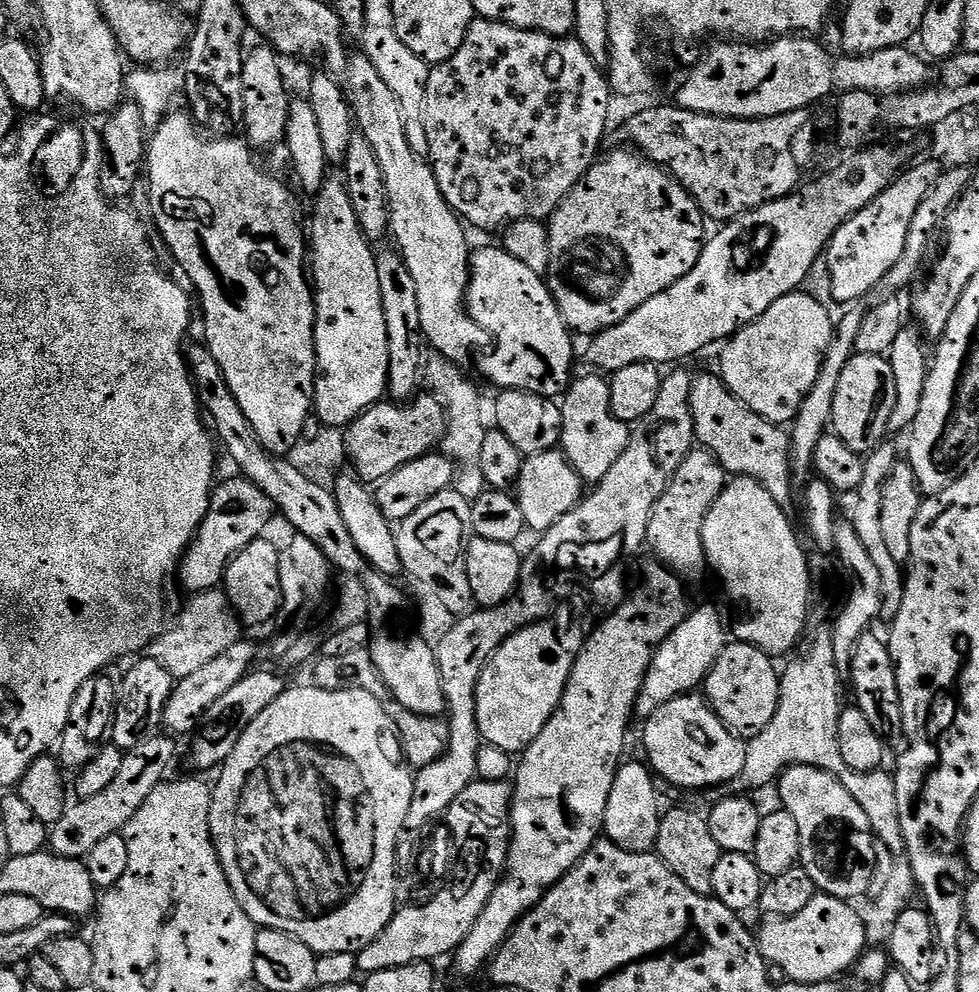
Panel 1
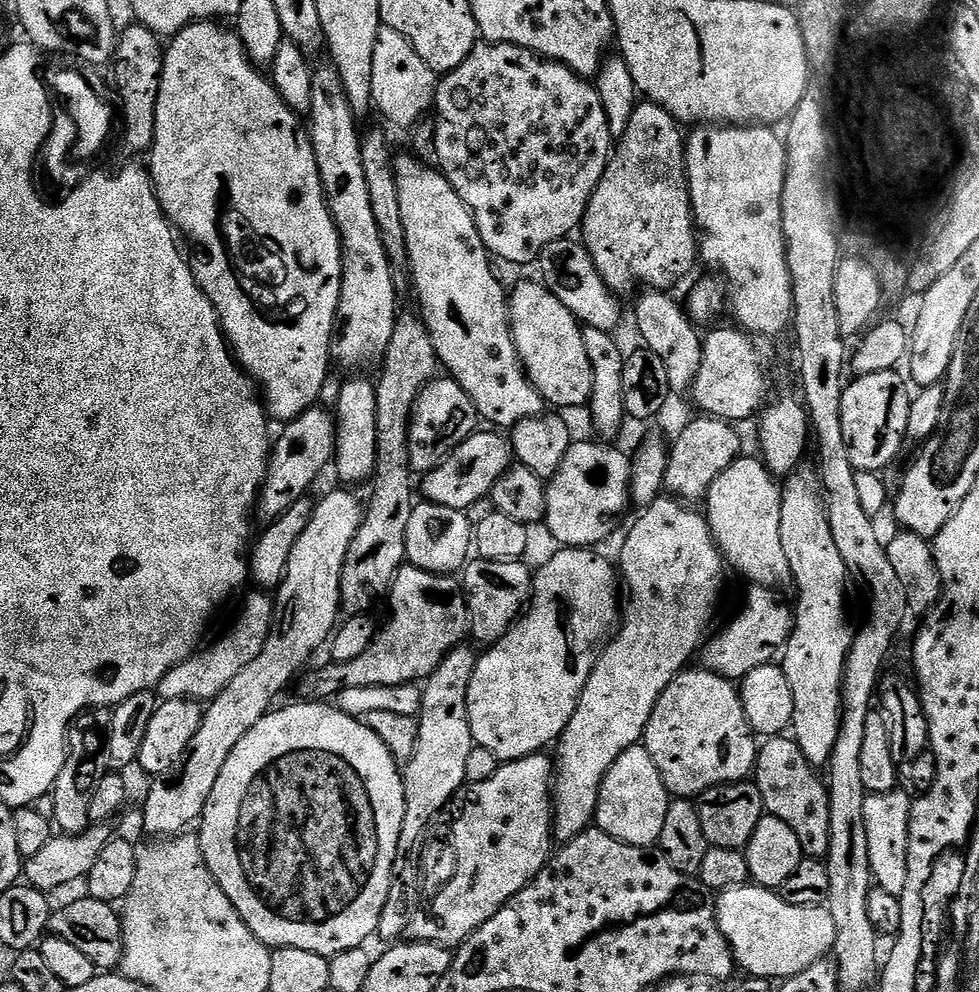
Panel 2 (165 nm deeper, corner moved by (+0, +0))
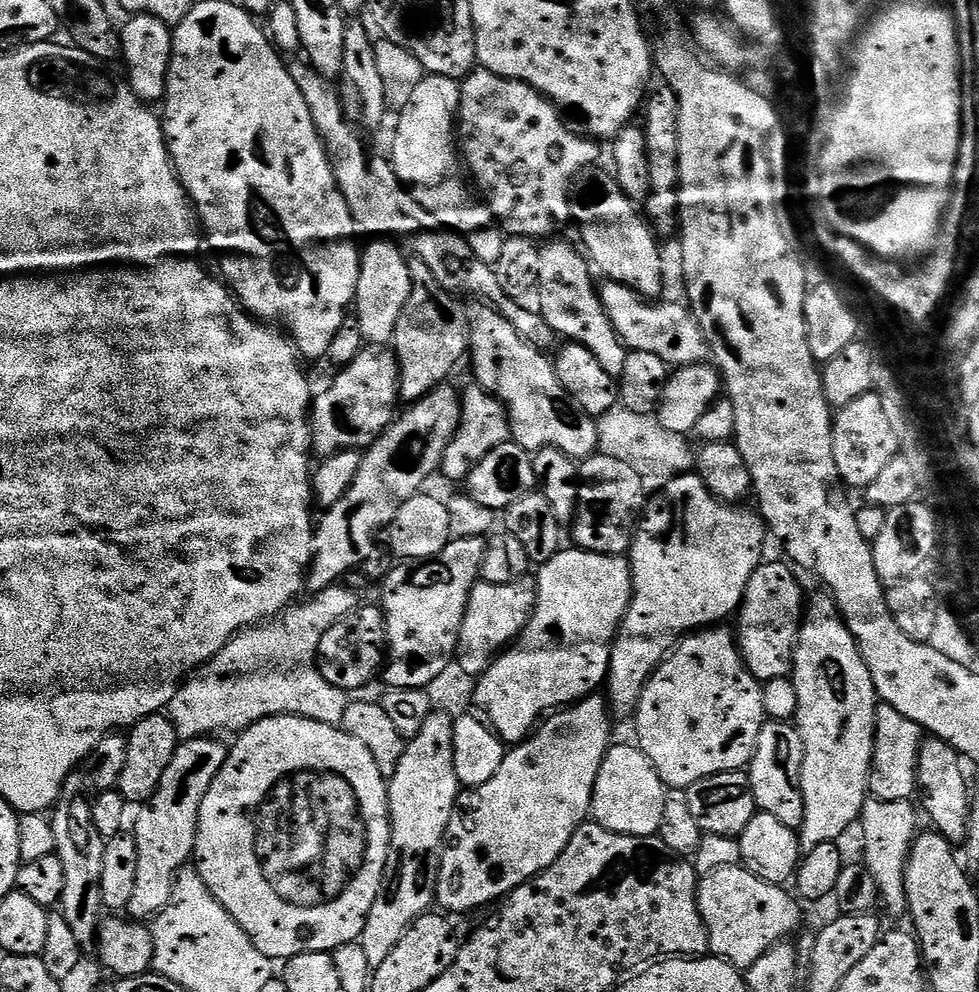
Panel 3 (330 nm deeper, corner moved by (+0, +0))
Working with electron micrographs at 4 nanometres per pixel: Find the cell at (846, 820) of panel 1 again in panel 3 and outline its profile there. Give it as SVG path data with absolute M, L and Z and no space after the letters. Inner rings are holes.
M768 722L758 734L756 752L752 756L748 781L752 784L752 793L756 807L766 814L774 814L782 826L800 829L804 824L804 799L800 789L800 771L804 761L804 751L800 734L788 722Z

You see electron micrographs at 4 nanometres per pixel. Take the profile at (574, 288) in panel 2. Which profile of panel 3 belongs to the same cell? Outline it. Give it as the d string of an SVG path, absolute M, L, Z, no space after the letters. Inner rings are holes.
M605 279L603 283L598 288L600 301L618 338L629 352L658 354L662 362L676 368L702 364L709 359L710 341L700 329L695 316L683 303L680 305L649 302L639 296L630 286L622 286L609 279Z

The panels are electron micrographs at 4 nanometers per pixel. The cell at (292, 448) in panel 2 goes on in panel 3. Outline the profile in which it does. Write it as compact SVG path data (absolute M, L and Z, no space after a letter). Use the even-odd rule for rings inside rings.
M364 346L361 349L361 352L345 366L344 372L333 378L332 385L325 392L315 393L310 405L308 429L312 435L312 452L320 458L352 449L367 450L388 429L397 415L400 367L396 364L395 355L384 346Z

